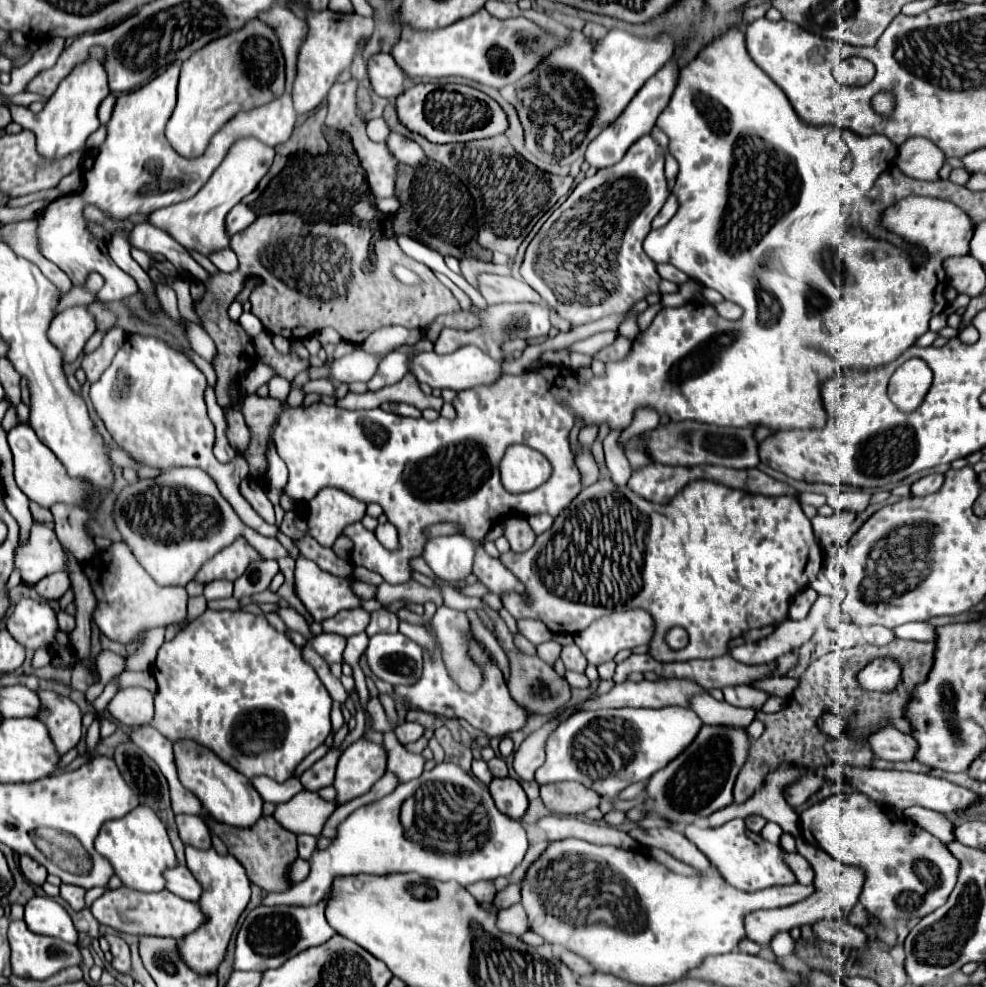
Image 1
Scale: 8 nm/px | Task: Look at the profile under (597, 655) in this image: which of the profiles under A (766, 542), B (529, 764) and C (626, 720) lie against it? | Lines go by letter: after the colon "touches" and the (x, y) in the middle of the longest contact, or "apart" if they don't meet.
A: touches (624, 610)
B: apart
C: apart

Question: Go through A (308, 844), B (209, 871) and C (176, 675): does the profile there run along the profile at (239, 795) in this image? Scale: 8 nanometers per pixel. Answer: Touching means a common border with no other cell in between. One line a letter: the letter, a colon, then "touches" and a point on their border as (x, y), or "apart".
A: apart
B: apart
C: touches (216, 755)

